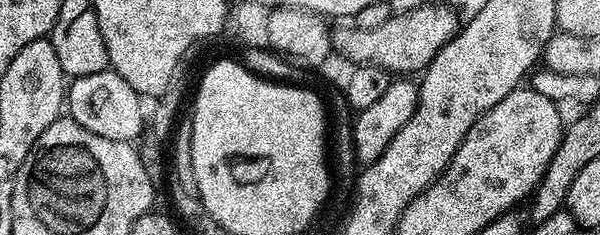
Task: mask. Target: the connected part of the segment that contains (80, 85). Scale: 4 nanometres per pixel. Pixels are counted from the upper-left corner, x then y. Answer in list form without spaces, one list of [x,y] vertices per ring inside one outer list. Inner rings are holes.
[[[111,68],[95,72],[91,76],[72,79],[67,86],[68,117],[87,128],[87,132],[95,132],[95,136],[107,136],[107,140],[133,142],[141,138],[147,126],[147,117],[141,111],[141,102],[142,95]]]

